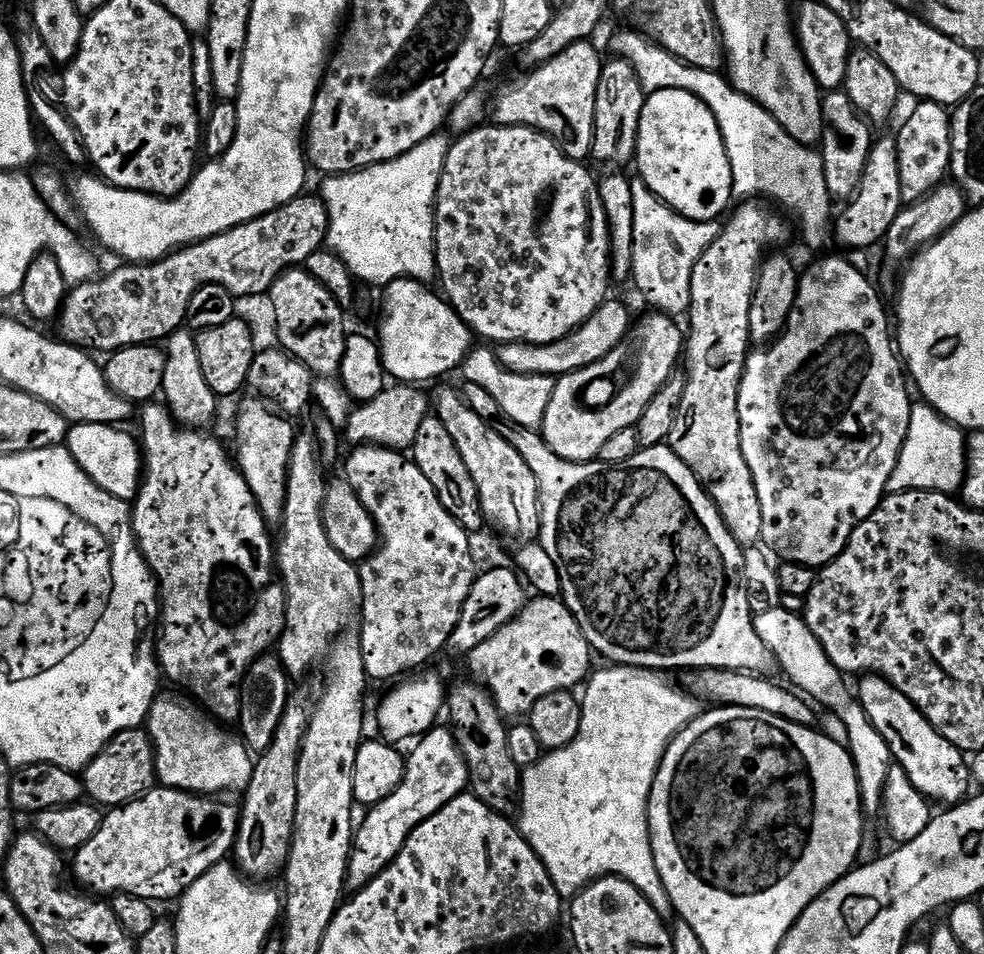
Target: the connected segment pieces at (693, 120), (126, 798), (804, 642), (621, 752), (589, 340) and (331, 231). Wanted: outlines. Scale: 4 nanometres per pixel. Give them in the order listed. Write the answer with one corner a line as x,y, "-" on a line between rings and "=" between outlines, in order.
658,90
645,99
634,168
662,203
691,220
719,221
733,203
732,167
718,122
712,111
686,90
=
138,727
118,734
83,769
82,783
87,799
108,810
128,804
132,800
139,800
141,796
152,791
157,783
156,749
152,747
147,731
=
779,606
755,615
753,620
759,638
766,643
773,654
773,659
788,676
790,680
788,682
807,699
830,710
842,722
848,738
846,746
855,763
856,776
862,782
885,781
892,764
889,747
870,723
853,689
851,692
845,681
847,680
845,675
830,662
829,656
822,650
821,643
815,638
803,617
797,611
794,613
786,609
786,606
=
627,666
604,667
608,668
591,673
583,689
581,726
574,742
551,749
541,755
539,762
523,769
518,797
518,827
524,841
544,861
560,897
575,898
595,880
617,876
633,884
659,916
668,918
674,909
669,885
664,885
660,877
652,836
648,833
648,799
656,781
656,771
670,742
700,715
702,704
683,687
675,688
670,681
663,680
659,671
=
613,298
605,299
600,309
582,326
578,326
566,338
558,342
549,344
501,344
495,349
496,357
500,360
500,365
514,374
526,374
527,376
551,376
559,378
582,370
586,366
594,366
610,350
614,350
621,344
627,336
629,328
634,323
634,316
628,313
628,308
624,304
619,304
=
444,134
426,138
414,150
394,158
388,164
375,164
360,172
343,172
341,176
329,175
318,189
328,208
327,247
342,258
357,281
384,286
400,277
428,284
437,275
436,270
436,191
440,175
444,173
450,140

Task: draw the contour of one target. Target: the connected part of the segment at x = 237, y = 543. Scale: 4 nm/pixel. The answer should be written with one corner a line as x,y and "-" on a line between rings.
149,402
139,409
140,432
138,440
142,445
142,483
130,508
132,532
136,535
136,545
148,564
148,569
156,578
160,598
160,615
158,617
158,639
156,641
156,662
165,681
173,680
177,689
183,690
195,703
203,706
217,721
239,721
242,703
242,685
253,662
269,651
268,648
277,643
284,626
284,585
278,579
274,567
274,540
268,537
269,525
265,524
264,516
256,504
254,494
241,474
233,457
204,430
181,427
177,424
167,407
160,402

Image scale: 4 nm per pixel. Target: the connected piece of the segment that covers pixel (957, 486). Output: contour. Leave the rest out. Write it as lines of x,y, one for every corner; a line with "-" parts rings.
913,403
910,410
910,430
906,430
906,442
902,446
894,472
890,474
888,492
956,494
964,487
964,472
967,468
965,433
932,409
929,404

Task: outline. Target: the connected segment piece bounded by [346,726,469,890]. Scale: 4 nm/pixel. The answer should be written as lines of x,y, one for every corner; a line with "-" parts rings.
436,726
415,741
416,749
407,753
402,782
382,802
367,809
368,817
359,821
354,832
352,853
348,859
347,887
359,890
371,880
378,878
390,862
402,850
408,836
422,822
426,822
438,810
442,810
454,798
465,795
468,782
468,767
456,744
456,737
447,727

